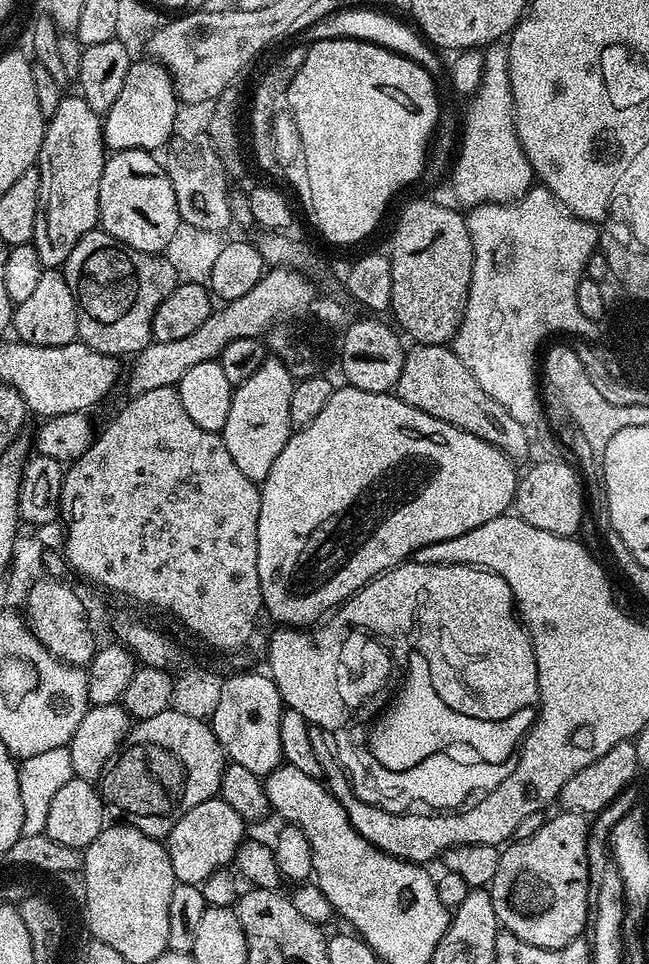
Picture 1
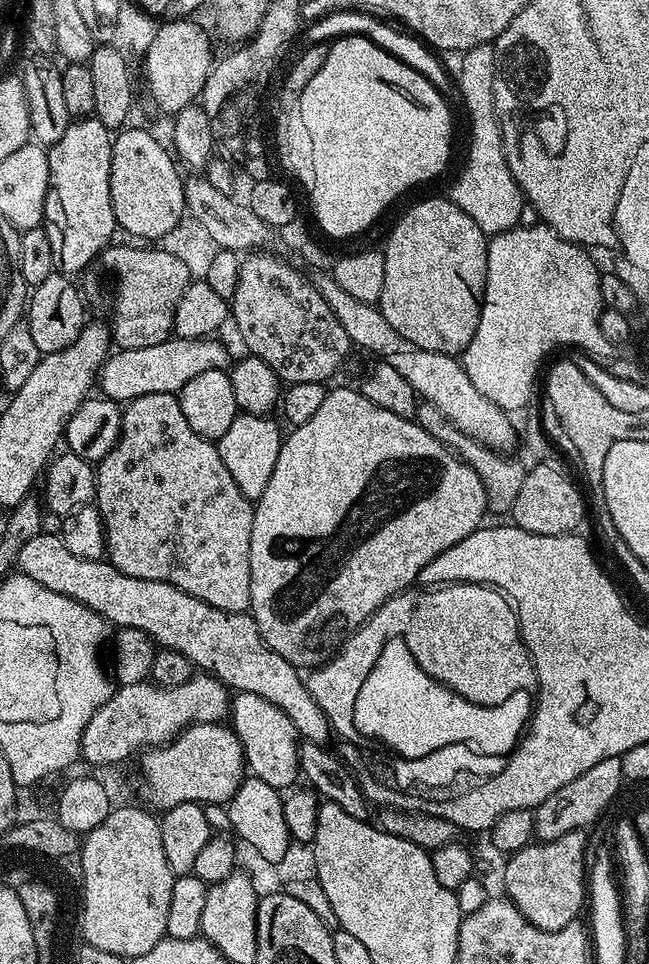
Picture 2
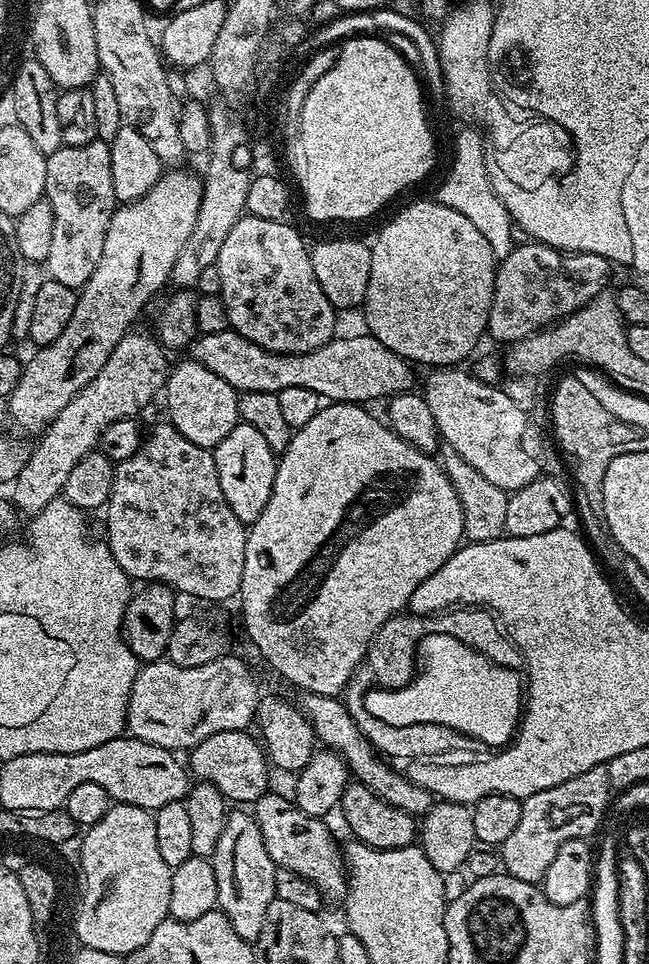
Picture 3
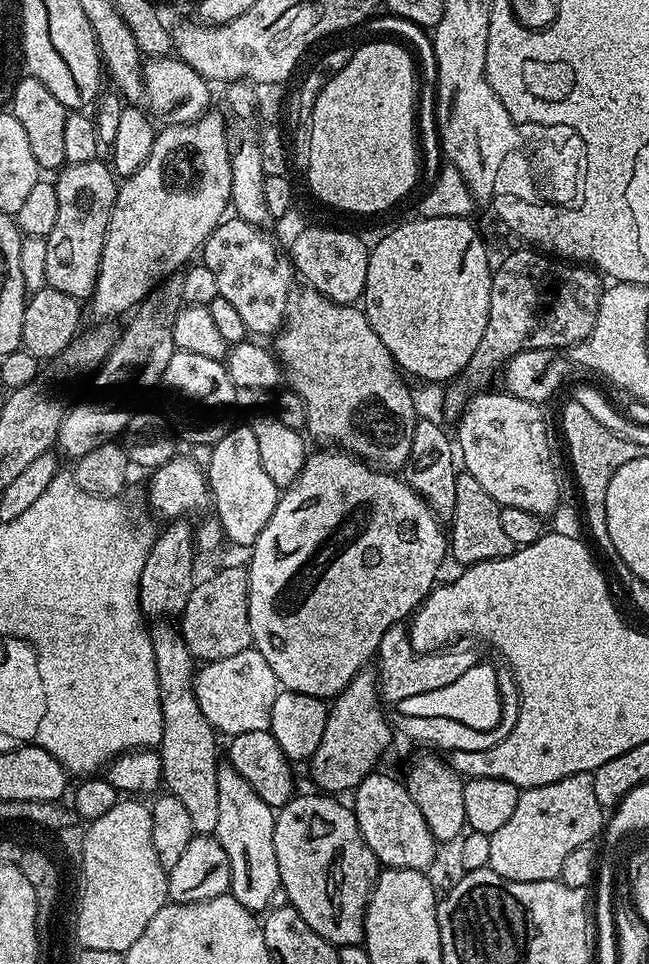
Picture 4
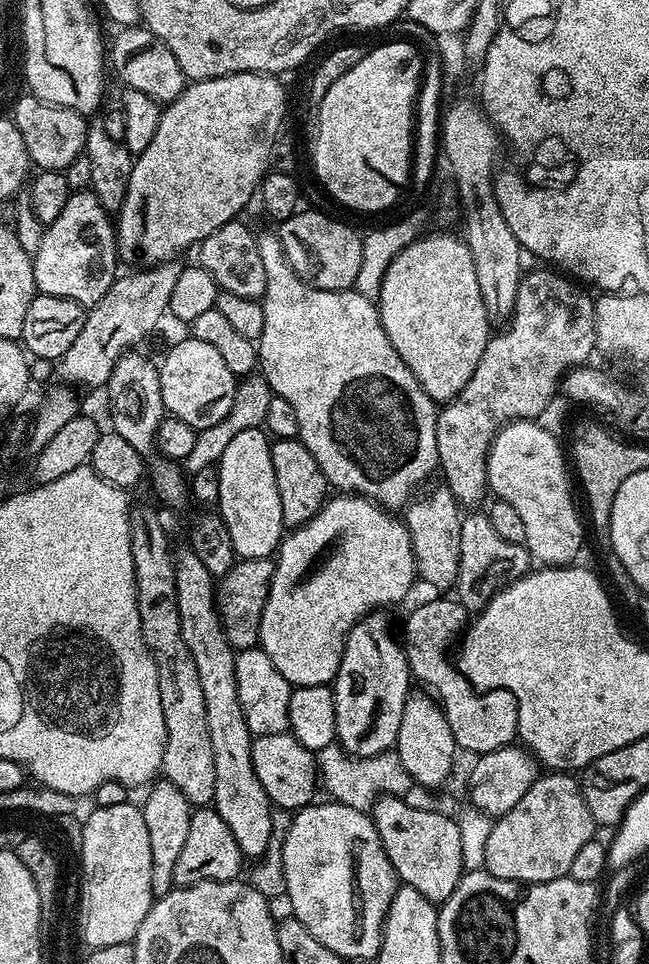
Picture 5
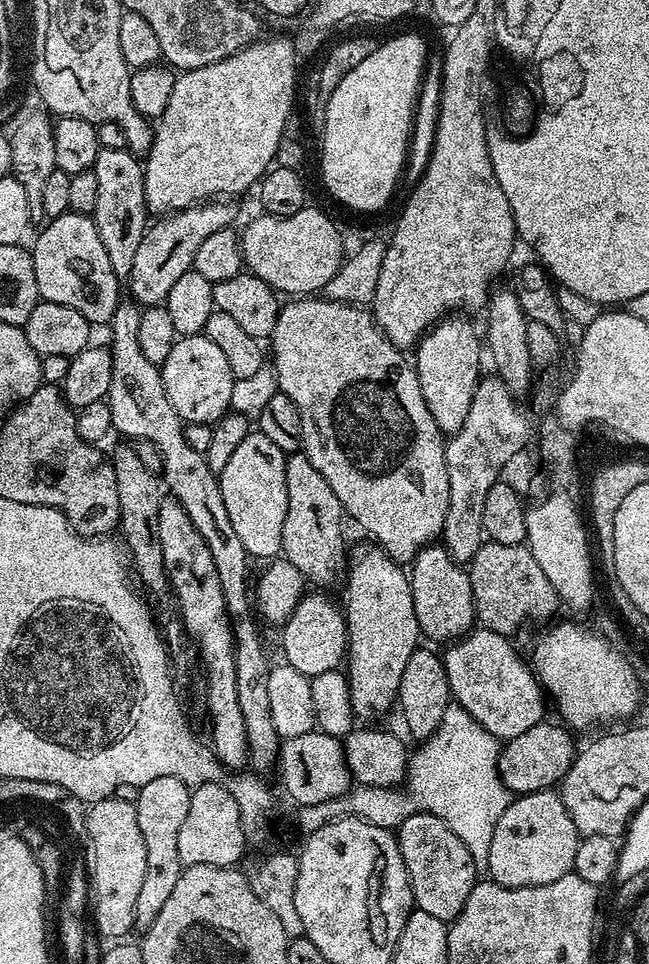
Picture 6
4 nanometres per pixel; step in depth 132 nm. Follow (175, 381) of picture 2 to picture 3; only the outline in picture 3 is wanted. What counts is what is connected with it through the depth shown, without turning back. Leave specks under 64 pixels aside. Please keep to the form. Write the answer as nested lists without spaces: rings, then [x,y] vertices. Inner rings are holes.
[[[229,330],[222,334],[197,335],[190,345],[190,356],[202,366],[214,370],[214,374],[218,374],[218,378],[230,382],[230,386],[236,389],[237,393],[253,392],[254,390],[278,393],[287,390],[289,386],[306,386],[306,390],[314,390],[314,394],[318,394],[325,401],[364,406],[369,403],[367,400],[382,399],[381,401],[383,401],[400,392],[413,391],[418,384],[418,376],[416,380],[415,374],[412,373],[413,365],[409,361],[403,360],[398,354],[394,354],[394,350],[382,346],[382,342],[378,342],[378,338],[374,338],[370,334],[363,335],[342,336],[340,334],[326,342],[320,349],[310,350],[309,353],[274,353],[248,341],[242,334]]]

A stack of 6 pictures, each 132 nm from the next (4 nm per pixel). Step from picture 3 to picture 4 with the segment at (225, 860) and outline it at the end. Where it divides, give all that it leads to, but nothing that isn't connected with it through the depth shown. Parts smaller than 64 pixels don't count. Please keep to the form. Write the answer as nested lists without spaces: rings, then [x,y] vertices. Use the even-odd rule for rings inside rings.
[[[221,763],[218,770],[218,826],[214,835],[222,850],[226,850],[226,858],[230,858],[230,895],[238,898],[246,910],[257,914],[268,908],[274,890],[281,888],[278,858],[274,854],[275,825],[276,812],[258,798],[254,786],[250,786],[231,764]]]

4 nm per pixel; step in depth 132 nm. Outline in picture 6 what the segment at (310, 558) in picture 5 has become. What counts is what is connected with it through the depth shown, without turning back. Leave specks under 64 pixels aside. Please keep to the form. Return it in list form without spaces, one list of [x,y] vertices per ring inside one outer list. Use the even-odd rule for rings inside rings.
[[[306,594],[298,602],[298,606],[287,622],[282,626],[284,632],[280,636],[280,644],[284,647],[283,659],[294,670],[309,678],[318,674],[326,674],[326,670],[337,670],[341,667],[348,651],[348,625],[344,622],[341,605],[327,600],[327,595]]]

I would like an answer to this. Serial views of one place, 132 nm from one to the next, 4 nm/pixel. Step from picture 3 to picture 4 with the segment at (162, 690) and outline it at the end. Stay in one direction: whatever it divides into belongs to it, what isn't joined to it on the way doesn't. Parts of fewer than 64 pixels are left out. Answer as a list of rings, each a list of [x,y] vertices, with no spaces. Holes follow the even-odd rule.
[[[255,646],[230,658],[207,661],[201,668],[204,669],[201,672],[199,669],[194,676],[198,706],[217,733],[225,732],[225,737],[231,738],[250,734],[250,730],[269,731],[270,710],[274,710],[274,698],[278,698],[282,685],[274,670],[270,670],[270,662],[262,658]]]

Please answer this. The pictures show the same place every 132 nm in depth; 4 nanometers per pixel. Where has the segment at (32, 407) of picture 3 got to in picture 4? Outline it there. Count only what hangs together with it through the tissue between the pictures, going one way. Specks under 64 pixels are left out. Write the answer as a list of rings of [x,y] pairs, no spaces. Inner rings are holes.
[[[208,110],[188,124],[161,127],[150,150],[150,158],[117,187],[106,242],[102,246],[96,290],[90,297],[97,321],[108,322],[116,318],[112,316],[131,313],[162,281],[179,273],[193,259],[191,256],[203,249],[211,232],[225,219],[230,208],[232,154],[228,150],[226,120],[221,116],[214,110]]]

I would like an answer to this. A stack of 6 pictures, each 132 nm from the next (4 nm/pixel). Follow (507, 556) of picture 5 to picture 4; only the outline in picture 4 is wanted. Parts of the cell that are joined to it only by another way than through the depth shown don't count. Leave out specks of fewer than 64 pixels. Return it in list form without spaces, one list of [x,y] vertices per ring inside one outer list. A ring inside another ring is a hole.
[[[467,470],[461,471],[458,475],[458,487],[456,488],[454,502],[454,514],[450,517],[450,556],[460,563],[460,566],[467,566],[469,564],[477,564],[478,562],[486,562],[487,560],[497,560],[498,558],[506,558],[511,552],[515,552],[518,545],[514,542],[510,542],[510,537],[504,533],[502,527],[502,514],[500,513],[501,505],[494,502],[494,498],[490,498],[490,494],[486,494],[486,490],[482,490],[482,485],[478,483],[478,478],[474,478]]]

